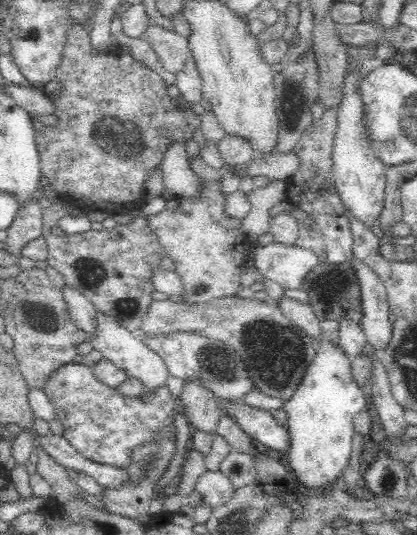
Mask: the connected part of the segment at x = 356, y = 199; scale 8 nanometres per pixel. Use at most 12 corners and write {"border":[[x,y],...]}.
{"border":[[346,73],[333,178],[351,217],[382,227],[385,165]]}

